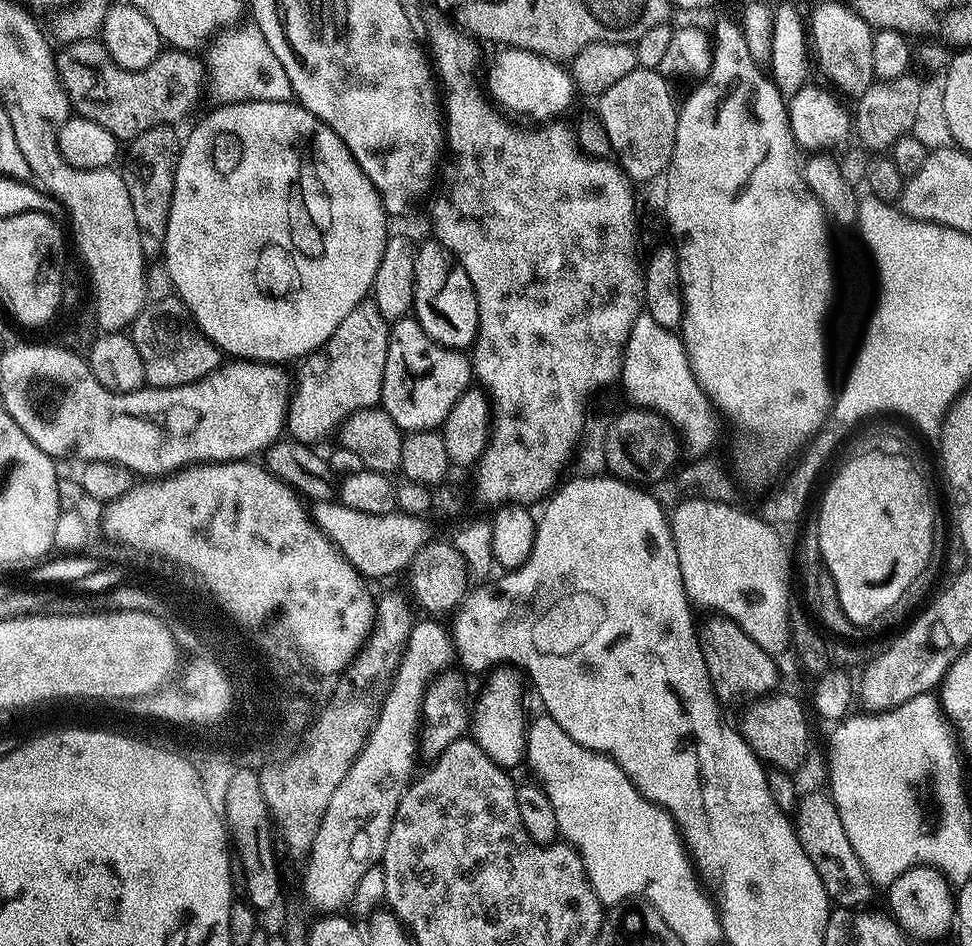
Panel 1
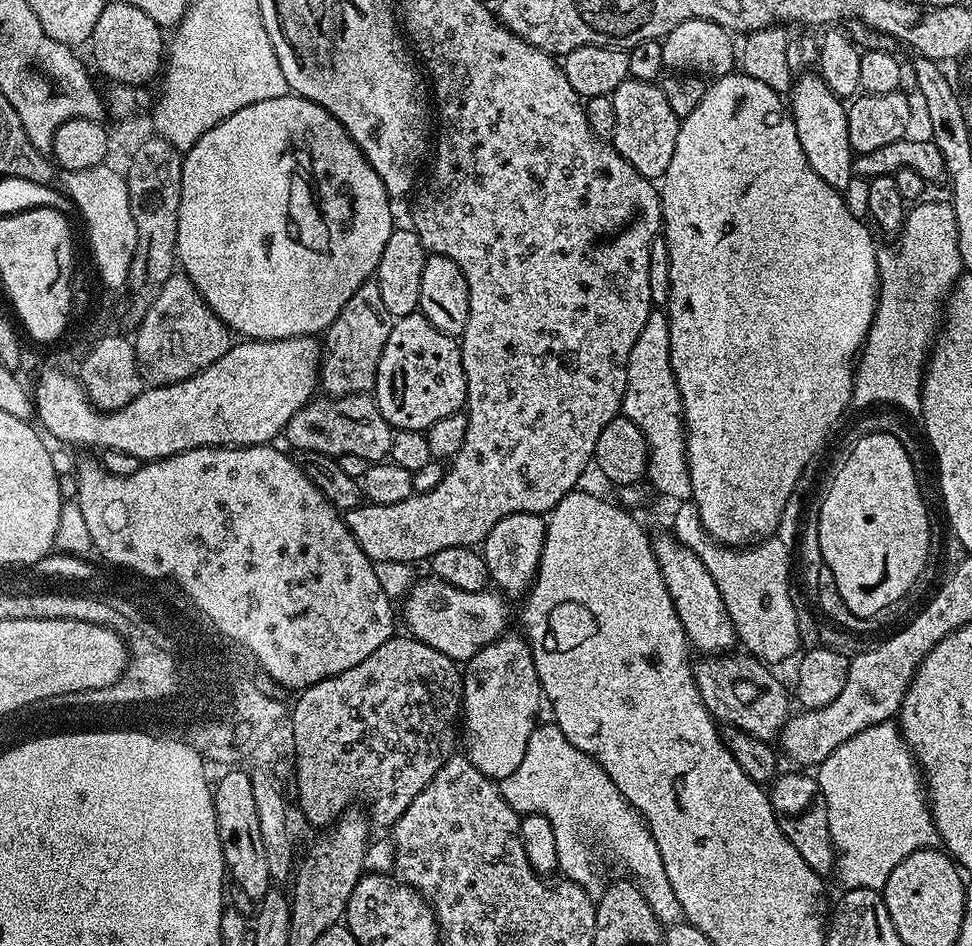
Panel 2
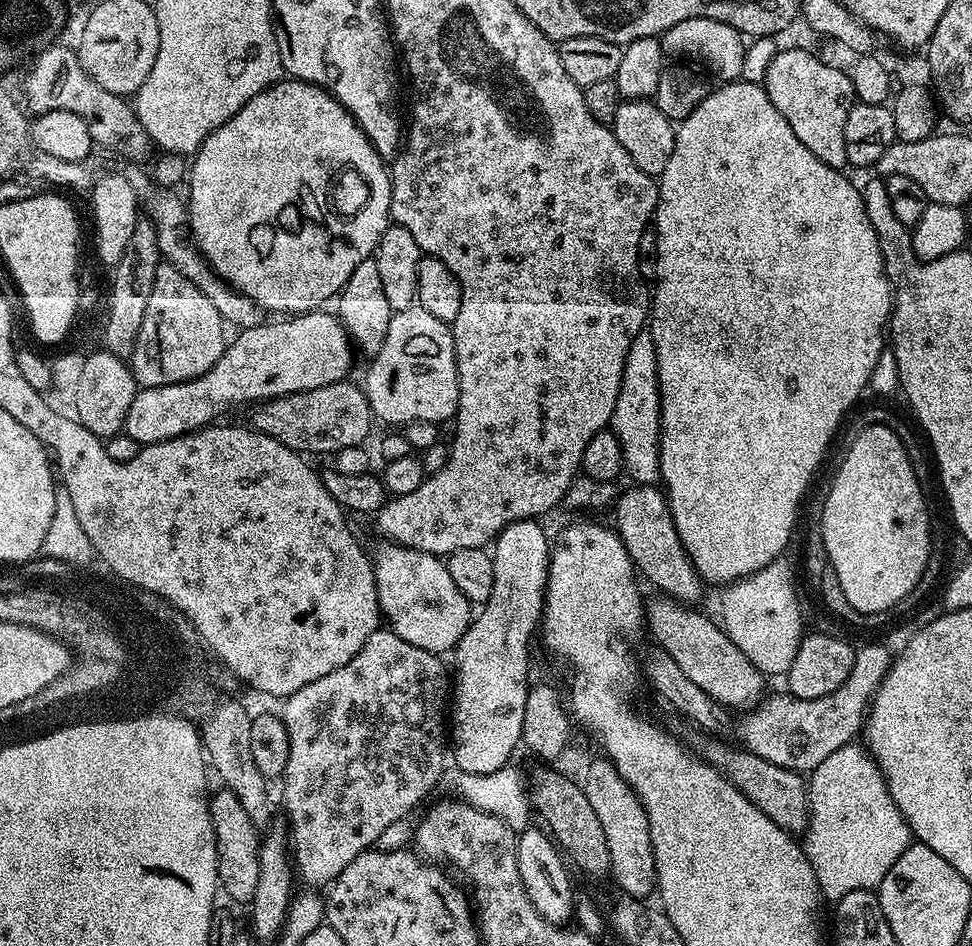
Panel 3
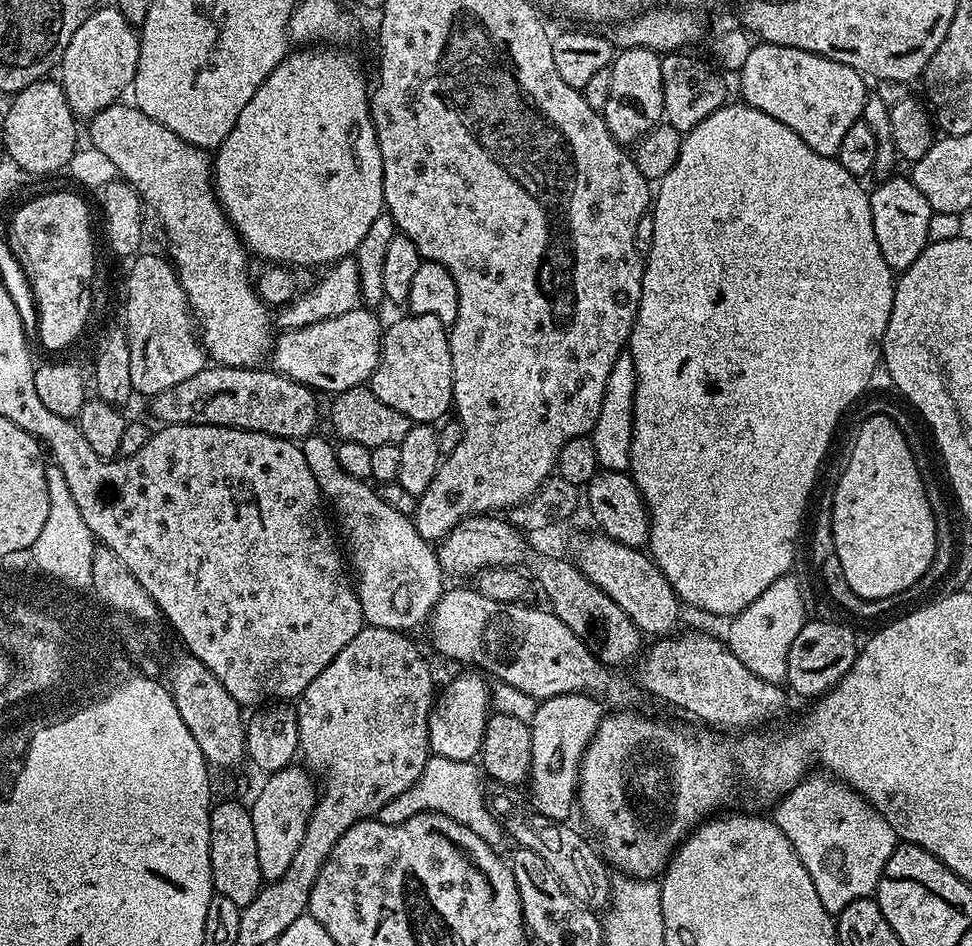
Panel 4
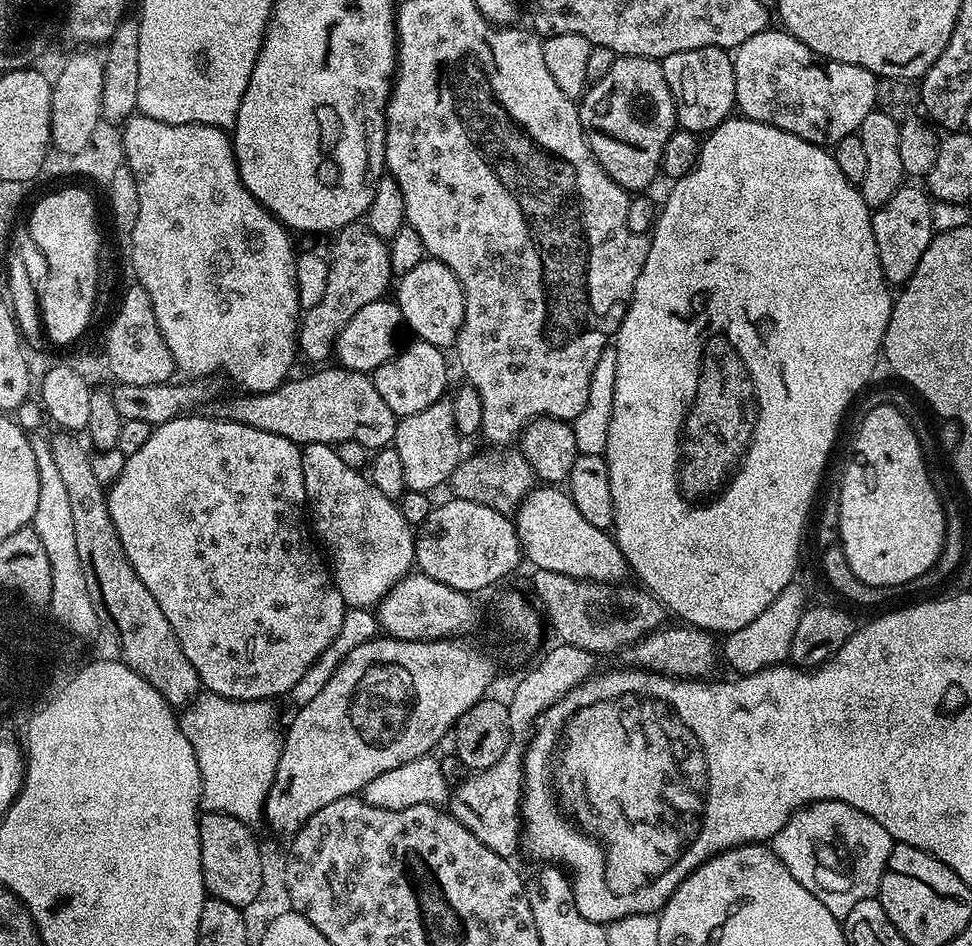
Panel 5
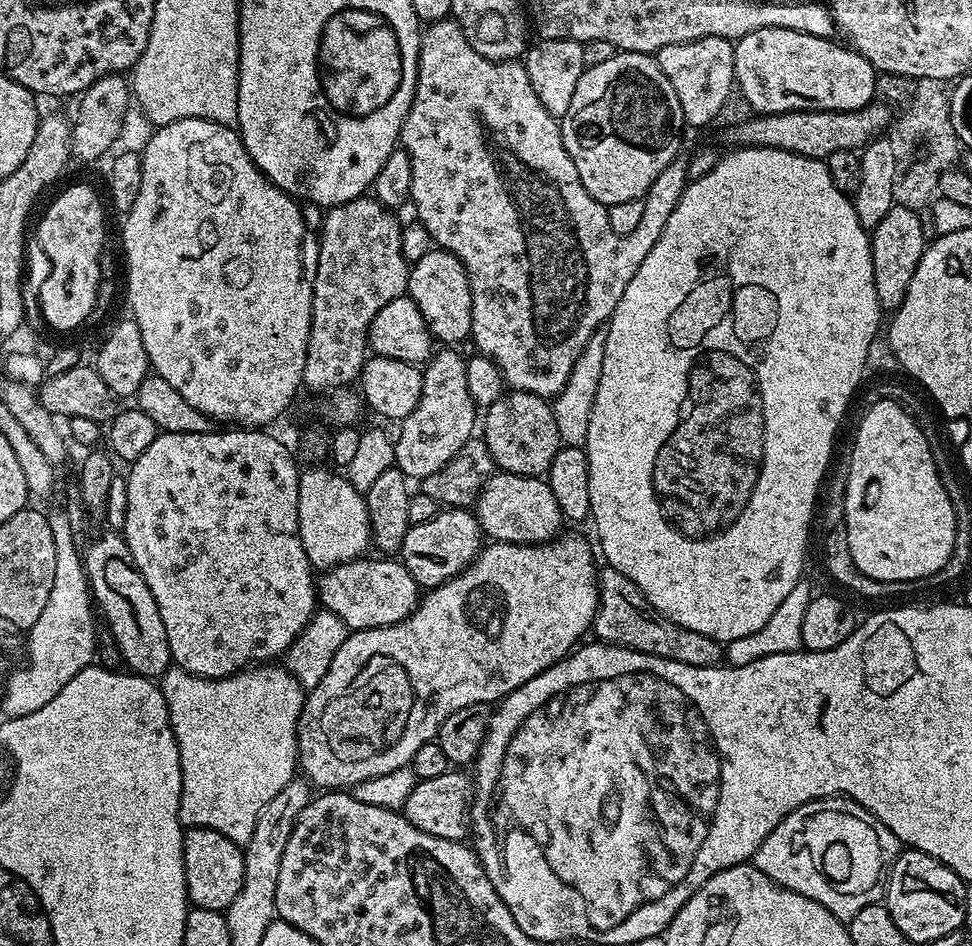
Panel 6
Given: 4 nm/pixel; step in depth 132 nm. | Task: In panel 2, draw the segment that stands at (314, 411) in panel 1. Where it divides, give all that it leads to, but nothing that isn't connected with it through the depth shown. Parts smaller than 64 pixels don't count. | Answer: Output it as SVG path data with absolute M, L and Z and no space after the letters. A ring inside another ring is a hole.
M369 278L365 284L358 286L354 294L350 294L350 302L342 306L338 318L322 336L322 355L320 357L319 387L324 388L329 397L358 396L368 394L375 389L378 362L382 358L382 350L386 346L386 338L390 338L390 330L394 317L382 302L375 279Z

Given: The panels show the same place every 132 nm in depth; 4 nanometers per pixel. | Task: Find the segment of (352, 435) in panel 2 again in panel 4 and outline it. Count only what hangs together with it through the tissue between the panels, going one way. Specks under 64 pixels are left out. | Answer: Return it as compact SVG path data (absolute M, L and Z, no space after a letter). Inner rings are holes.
M205 366L201 372L194 374L194 378L186 378L186 382L178 382L178 386L170 386L170 390L162 390L157 396L151 397L152 416L161 425L166 424L217 424L223 428L241 428L247 432L265 432L271 436L281 436L284 440L293 442L303 441L304 437L311 436L317 431L316 428L316 399L317 393L309 388L306 384L299 384L296 380L290 379L288 376L282 375L275 370L269 372L260 372L259 367L254 368L226 368L223 366Z

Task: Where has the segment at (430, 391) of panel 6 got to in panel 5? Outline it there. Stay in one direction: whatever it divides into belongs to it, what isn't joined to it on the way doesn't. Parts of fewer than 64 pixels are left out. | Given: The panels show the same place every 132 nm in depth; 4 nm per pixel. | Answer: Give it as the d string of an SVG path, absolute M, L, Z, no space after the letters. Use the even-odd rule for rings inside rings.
M442 398L434 402L434 406L426 406L426 410L418 410L418 414L403 417L396 425L396 439L394 446L398 450L398 458L402 458L402 471L406 474L406 489L409 492L435 493L435 488L442 484L447 485L452 471L459 466L462 453L460 453L462 437L454 426L454 410L451 399Z

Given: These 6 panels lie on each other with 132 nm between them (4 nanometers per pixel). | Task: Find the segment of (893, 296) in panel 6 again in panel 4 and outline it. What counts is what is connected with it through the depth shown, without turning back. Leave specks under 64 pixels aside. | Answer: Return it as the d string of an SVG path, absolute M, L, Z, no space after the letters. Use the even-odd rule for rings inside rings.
M896 175L881 179L880 185L871 189L868 201L874 222L874 234L878 238L878 250L882 250L886 266L890 266L893 273L899 274L905 272L930 243L930 218L933 210L930 202L926 202L922 195L922 190L918 190L918 186L914 186L914 182L907 175Z

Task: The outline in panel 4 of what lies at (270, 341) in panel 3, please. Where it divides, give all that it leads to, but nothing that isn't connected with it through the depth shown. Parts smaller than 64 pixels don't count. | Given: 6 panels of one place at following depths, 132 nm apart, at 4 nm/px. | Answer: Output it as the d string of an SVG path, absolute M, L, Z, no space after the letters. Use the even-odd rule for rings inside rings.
M357 306L346 314L338 314L310 326L281 331L270 349L270 360L276 363L273 364L275 371L299 384L308 385L320 394L339 394L347 388L367 385L380 361L382 343L382 324L380 328L372 312L375 311Z

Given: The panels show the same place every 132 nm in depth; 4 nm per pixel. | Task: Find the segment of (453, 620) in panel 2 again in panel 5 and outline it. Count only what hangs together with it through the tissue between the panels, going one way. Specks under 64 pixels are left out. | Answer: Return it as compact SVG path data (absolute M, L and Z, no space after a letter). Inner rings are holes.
M305 444L300 457L302 478L306 482L307 507L310 509L310 520L314 525L315 535L321 545L329 544L332 547L332 556L330 555L332 581L338 586L348 608L375 609L383 596L403 576L413 571L416 563L413 525L408 524L406 518L402 518L399 503L382 494L382 490L378 490L378 486L374 486L363 471L346 466L346 462L338 458L333 445Z

